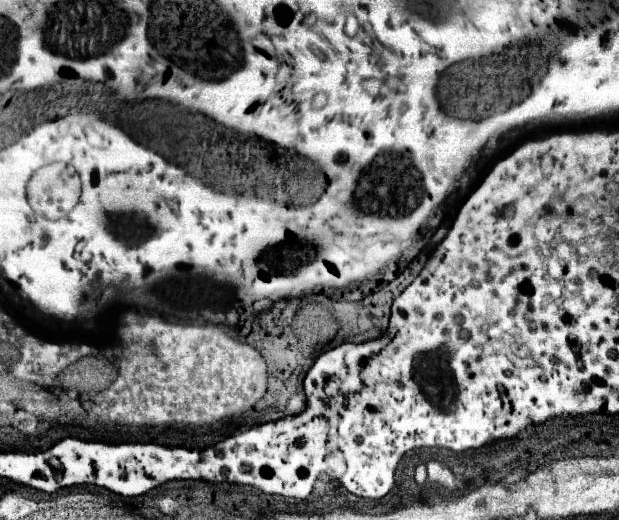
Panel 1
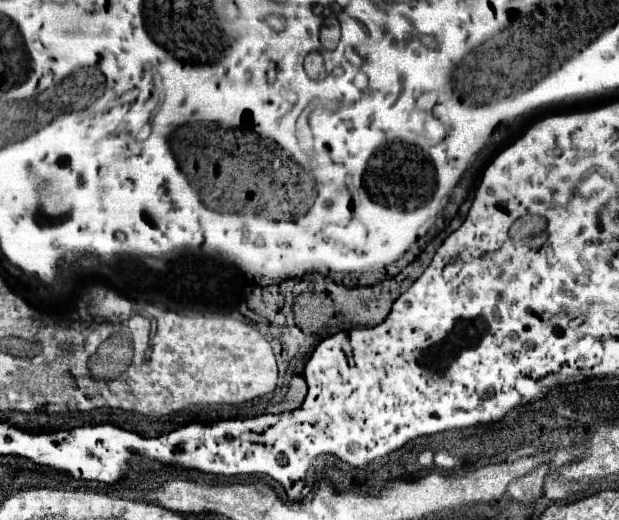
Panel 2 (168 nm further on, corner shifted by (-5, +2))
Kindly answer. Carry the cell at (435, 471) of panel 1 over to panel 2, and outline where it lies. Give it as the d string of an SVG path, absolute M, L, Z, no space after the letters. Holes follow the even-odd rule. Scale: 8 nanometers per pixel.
M437 451L435 453L435 467L437 469L453 469L453 465L455 465L455 461L447 451Z

